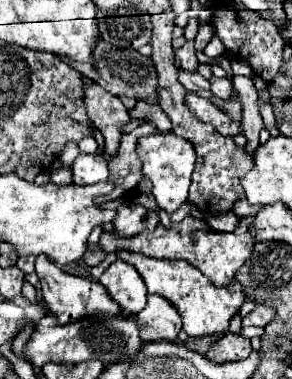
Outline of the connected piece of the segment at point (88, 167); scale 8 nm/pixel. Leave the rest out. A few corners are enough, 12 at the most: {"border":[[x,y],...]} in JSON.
{"border":[[94,126],[100,152],[78,154],[72,164],[74,184],[106,182],[105,141]]}

